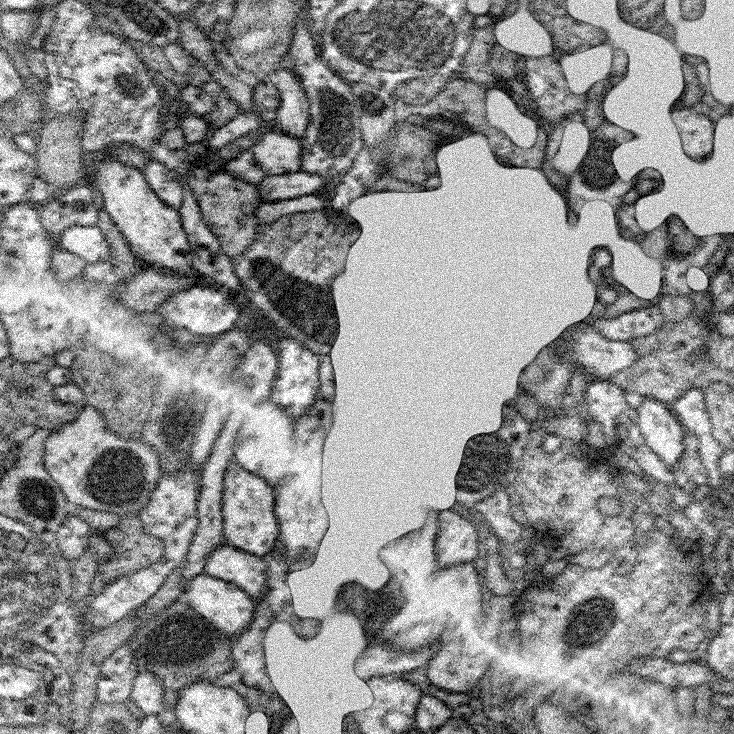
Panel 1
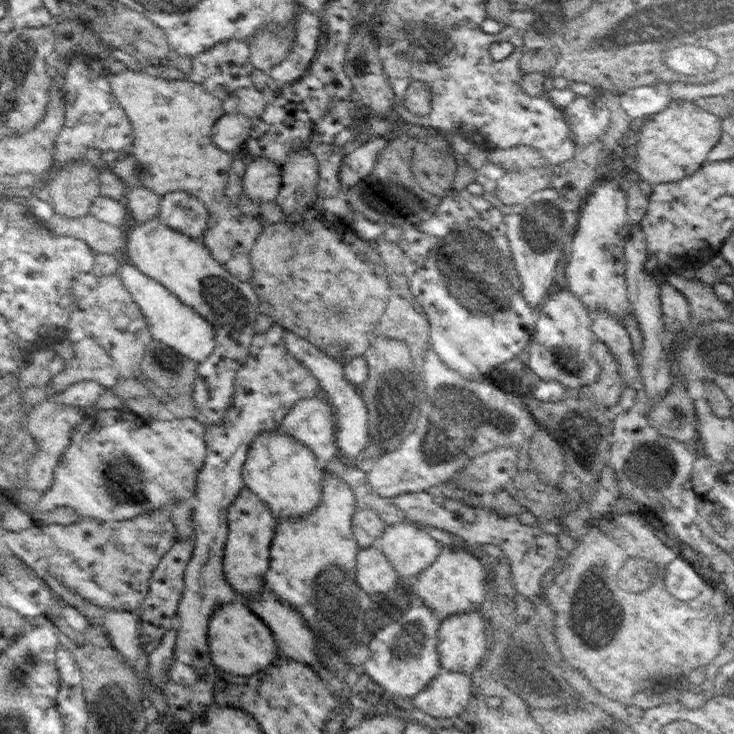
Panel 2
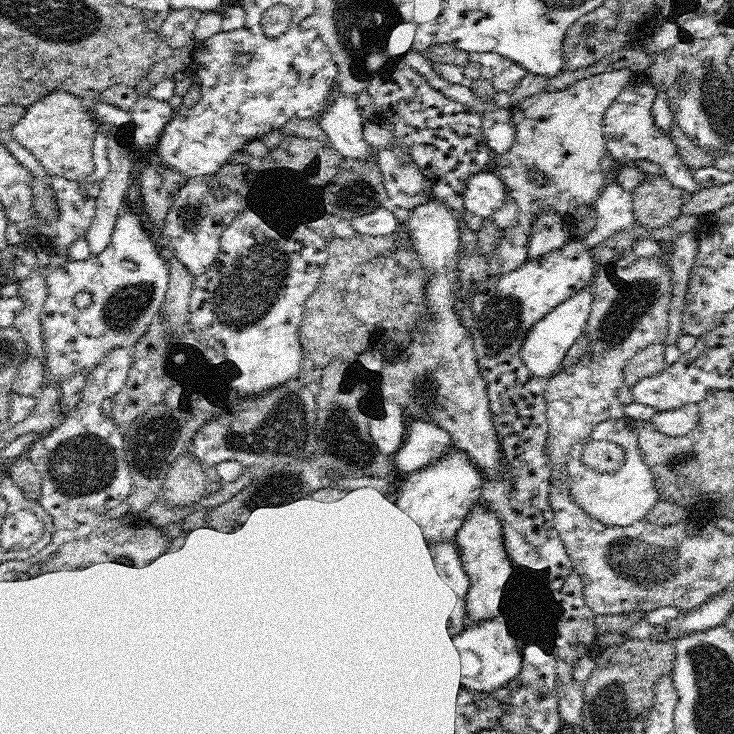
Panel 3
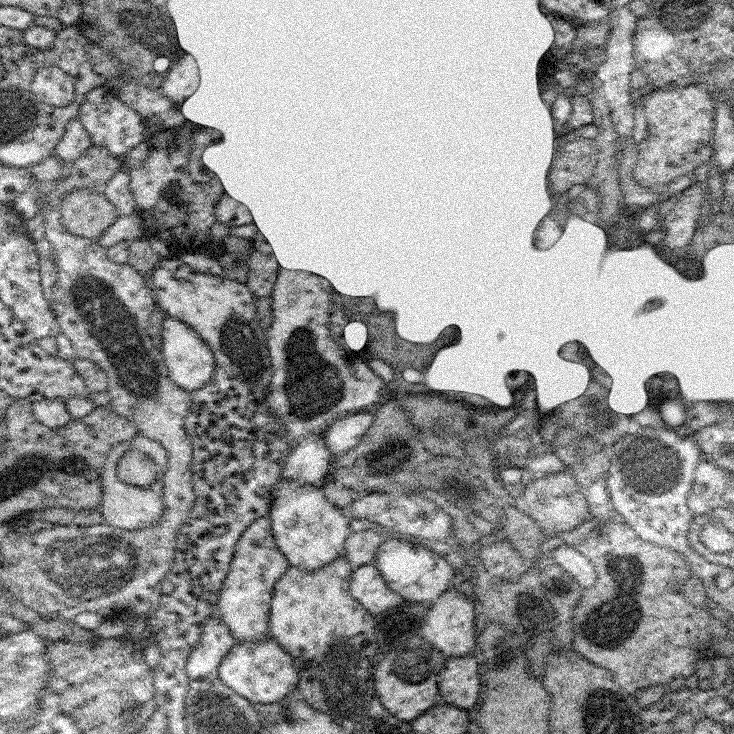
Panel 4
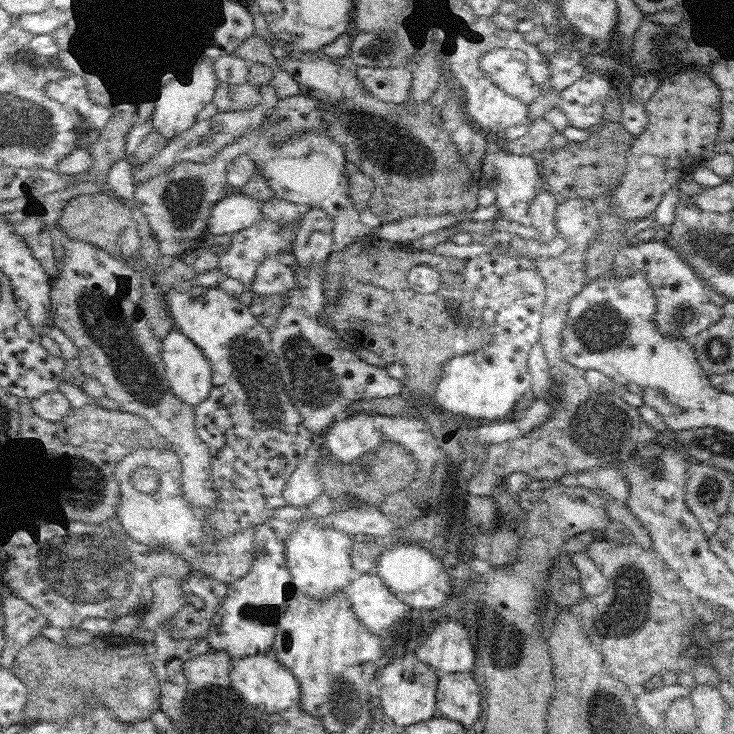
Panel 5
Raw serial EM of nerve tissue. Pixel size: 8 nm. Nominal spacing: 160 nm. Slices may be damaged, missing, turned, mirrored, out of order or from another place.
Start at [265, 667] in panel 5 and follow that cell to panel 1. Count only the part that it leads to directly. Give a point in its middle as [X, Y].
[229, 610]

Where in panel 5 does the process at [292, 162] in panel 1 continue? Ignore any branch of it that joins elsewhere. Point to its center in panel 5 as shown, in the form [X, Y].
[237, 213]

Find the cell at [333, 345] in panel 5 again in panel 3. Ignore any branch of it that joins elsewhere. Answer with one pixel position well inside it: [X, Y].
[436, 379]

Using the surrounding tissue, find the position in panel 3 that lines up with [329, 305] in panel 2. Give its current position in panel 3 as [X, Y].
[404, 305]

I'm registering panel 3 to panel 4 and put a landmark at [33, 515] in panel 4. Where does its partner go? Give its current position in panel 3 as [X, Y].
[700, 515]

